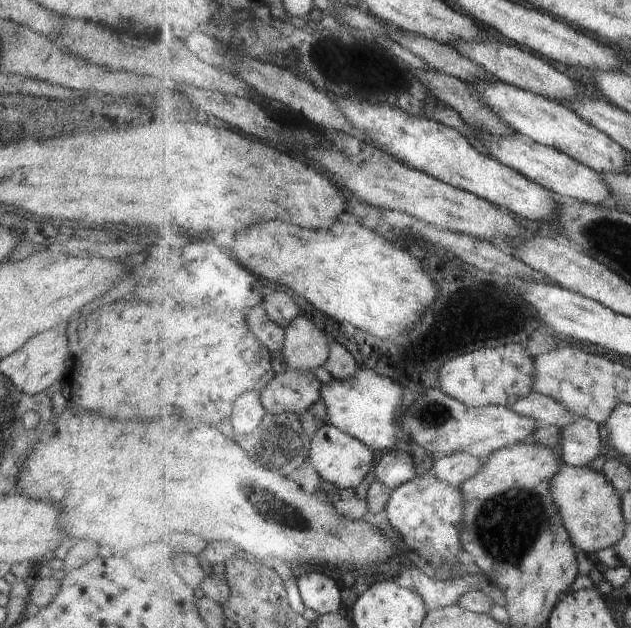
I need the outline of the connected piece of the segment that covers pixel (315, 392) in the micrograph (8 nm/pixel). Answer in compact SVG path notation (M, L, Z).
M290 368L277 374L262 393L267 411L275 415L293 412L301 416L322 399L323 384L313 374L313 369Z

